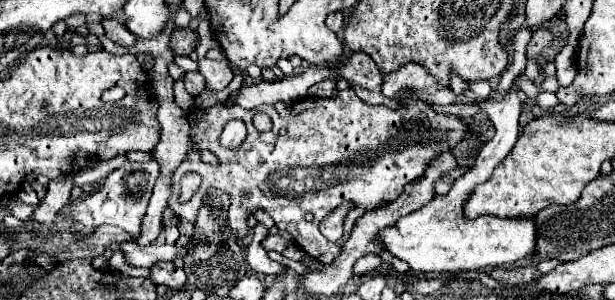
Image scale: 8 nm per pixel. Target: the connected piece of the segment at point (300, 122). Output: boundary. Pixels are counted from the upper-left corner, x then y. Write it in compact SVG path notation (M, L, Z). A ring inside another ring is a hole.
M344 89L338 91L336 97L306 97L296 101L288 117L280 117L272 105L260 105L250 111L238 105L214 105L208 113L198 113L198 127L192 129L192 141L198 147L192 149L174 171L168 205L176 215L194 223L206 191L220 189L230 197L228 223L238 237L244 237L248 231L248 213L262 207L274 219L276 227L286 231L310 257L330 265L336 261L336 255L340 255L344 241L362 213L376 209L382 203L396 201L404 185L424 177L426 167L434 157L452 151L468 133L472 133L472 127L466 121L456 115L434 111L430 103L416 95L402 95L400 99L402 103L398 109L366 105L352 89ZM256 113L266 113L272 119L270 131L260 133L254 127L252 117ZM230 119L244 119L248 127L248 135L238 149L220 145L220 133ZM204 149L218 157L216 165L200 159L200 151ZM190 171L198 173L202 183L194 197L182 203L180 179ZM342 201L352 201L356 207L350 209L344 219L344 237L332 243L324 239L318 225L332 209L342 205ZM306 211L314 213L310 223L304 219Z

